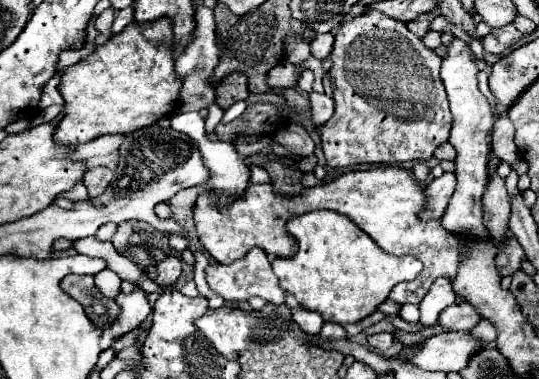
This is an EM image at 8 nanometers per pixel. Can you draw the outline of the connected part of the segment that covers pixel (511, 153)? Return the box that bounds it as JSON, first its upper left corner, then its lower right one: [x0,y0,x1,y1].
[491,116,519,164]

